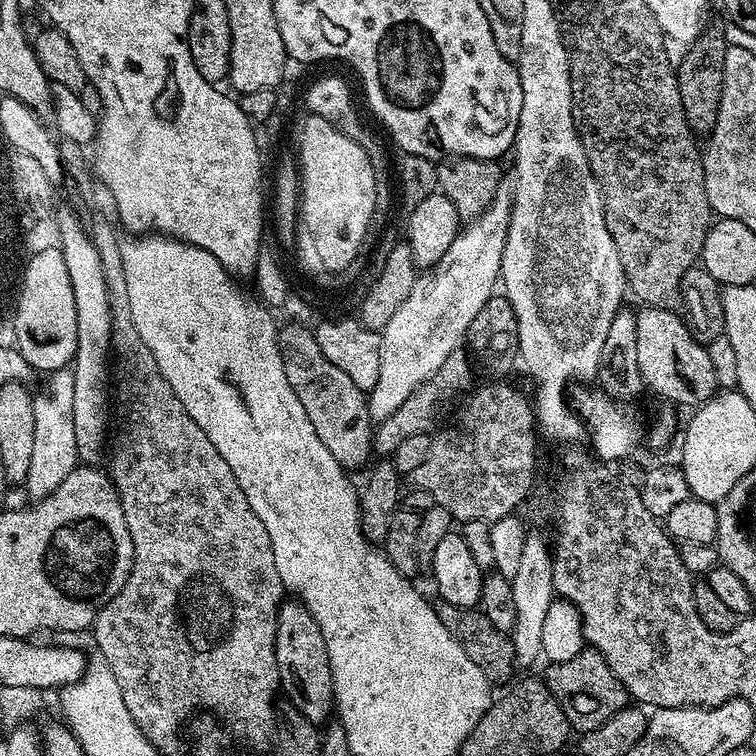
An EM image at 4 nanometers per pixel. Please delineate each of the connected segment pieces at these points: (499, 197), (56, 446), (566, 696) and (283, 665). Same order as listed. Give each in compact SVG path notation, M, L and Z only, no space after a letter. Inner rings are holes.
M507 187L501 188L494 194L494 202L490 202L490 206L486 206L486 210L482 215L476 217L467 226L461 227L460 233L454 238L454 242L450 242L450 250L446 250L446 254L442 254L442 258L438 258L438 262L433 268L425 268L417 275L414 282L414 290L410 290L410 294L406 298L406 302L402 302L402 306L398 306L398 310L394 313L394 318L390 318L390 322L386 322L386 326L380 332L380 349L382 350L382 371L378 374L378 382L374 384L371 392L367 393L368 409L372 415L373 421L379 422L390 418L390 414L394 414L394 410L398 410L398 406L402 406L402 402L406 402L406 398L410 398L412 391L418 386L422 386L422 382L426 382L438 370L438 366L442 366L442 362L446 362L450 358L452 352L457 351L465 343L465 336L471 322L474 321L475 315L478 314L482 306L484 306L489 298L497 291L498 281L500 280L500 267L502 266L502 250L506 250L506 234L510 230L510 214L512 213L512 194Z
M56 369L48 377L46 392L37 393L32 400L34 406L34 445L33 457L24 490L39 501L57 489L66 475L78 466L77 447L74 443L74 376L71 369Z
M585 647L574 658L557 664L549 663L547 667L548 673L543 673L543 682L550 694L558 698L573 733L583 734L594 730L602 726L602 722L618 714L618 710L629 707L628 691L622 686L614 670L606 666L606 658L602 658L602 654L594 647Z
M288 598L281 604L278 610L278 630L276 631L276 661L278 662L278 674L280 675L280 687L287 703L294 705L298 710L302 710L302 714L306 714L306 718L310 718L310 722L317 726L323 725L329 719L328 715L333 715L334 705L336 703L336 695L334 694L334 682L332 681L332 671L330 670L330 658L326 654L326 642L322 638L322 630L318 626L318 622L314 622L314 614L310 614L310 610L306 610L306 606L299 599Z

